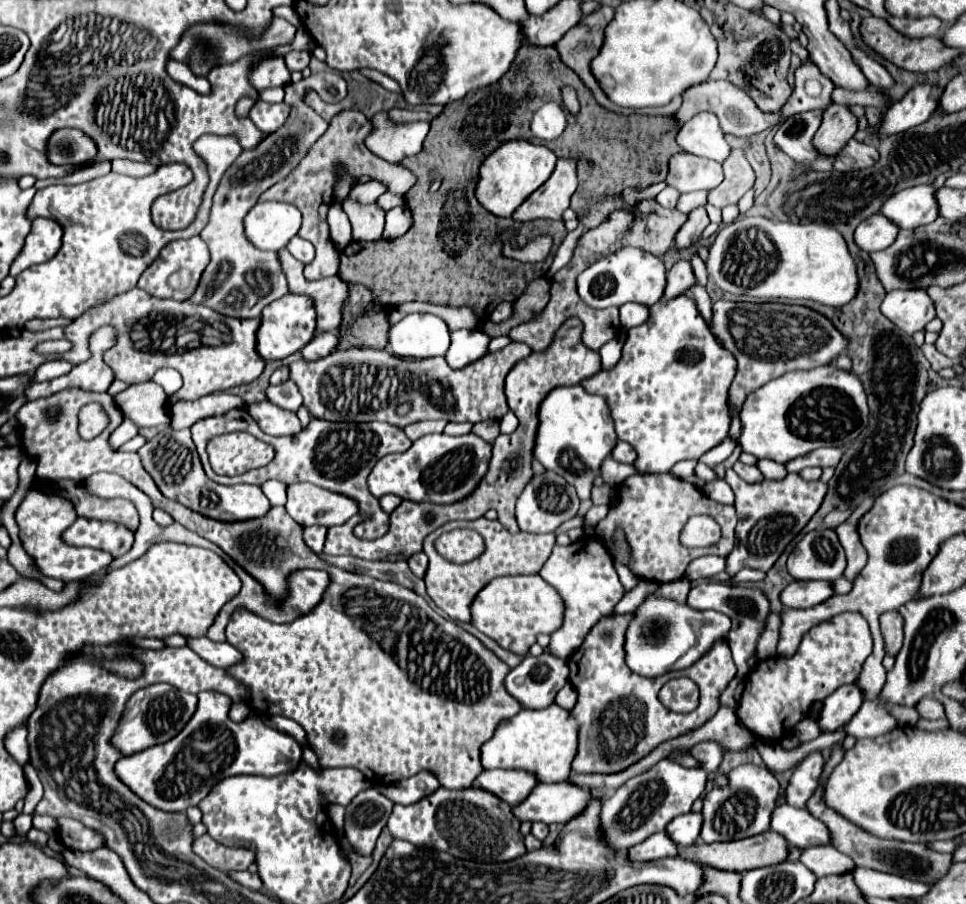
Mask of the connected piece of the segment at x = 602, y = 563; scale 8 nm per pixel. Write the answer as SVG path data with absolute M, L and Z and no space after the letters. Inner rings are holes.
M595 533L583 535L579 541L567 547L557 545L551 557L547 559L547 563L543 565L543 569L539 571L539 575L563 597L563 605L565 605L563 625L555 633L551 633L549 649L553 655L567 659L571 653L575 653L575 649L579 649L591 627L601 617L611 613L611 609L617 605L617 601L623 595L623 585L619 583L619 577L615 573L613 557L609 555L603 539Z

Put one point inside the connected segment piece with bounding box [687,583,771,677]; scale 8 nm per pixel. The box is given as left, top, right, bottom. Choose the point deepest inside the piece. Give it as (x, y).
(750, 607)

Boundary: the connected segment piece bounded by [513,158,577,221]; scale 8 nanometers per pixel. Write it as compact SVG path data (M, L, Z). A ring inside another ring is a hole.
M559 158L553 175L527 197L527 201L513 213L515 221L533 219L561 219L569 207L569 199L577 189L577 161Z

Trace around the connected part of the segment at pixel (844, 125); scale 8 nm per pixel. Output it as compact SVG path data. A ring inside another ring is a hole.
M829 105L823 113L823 123L813 139L815 147L823 155L837 155L841 147L857 133L859 119L847 105Z

